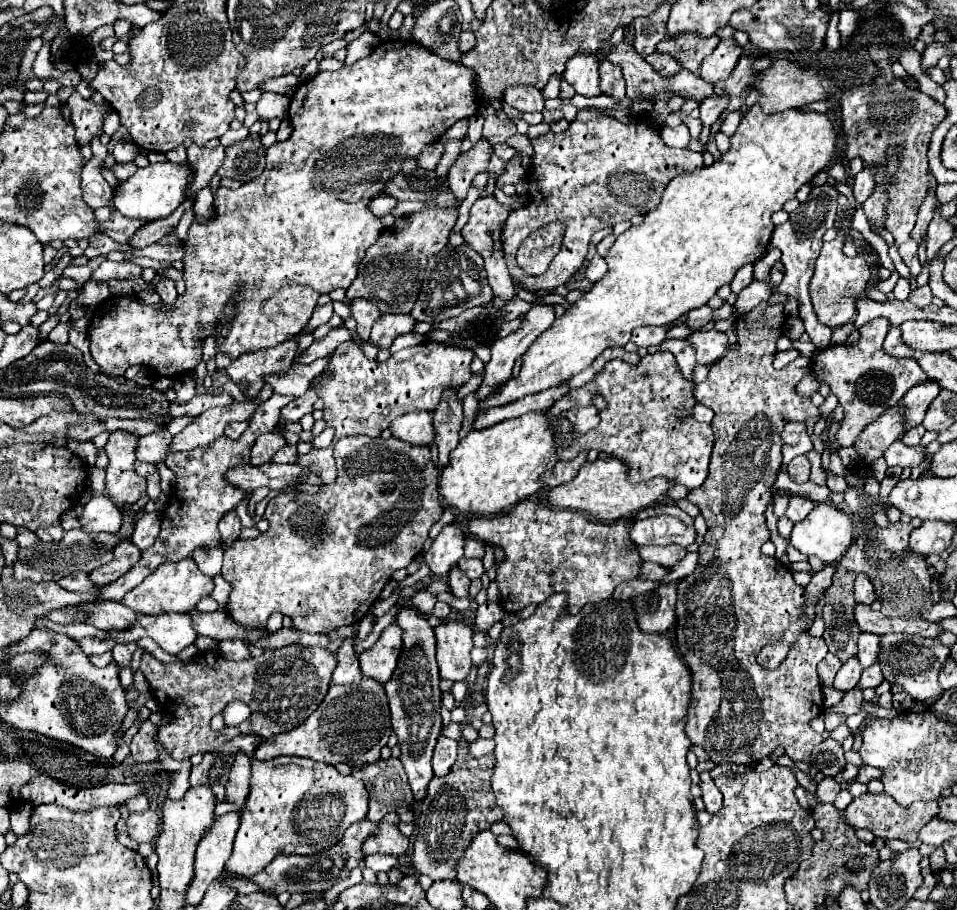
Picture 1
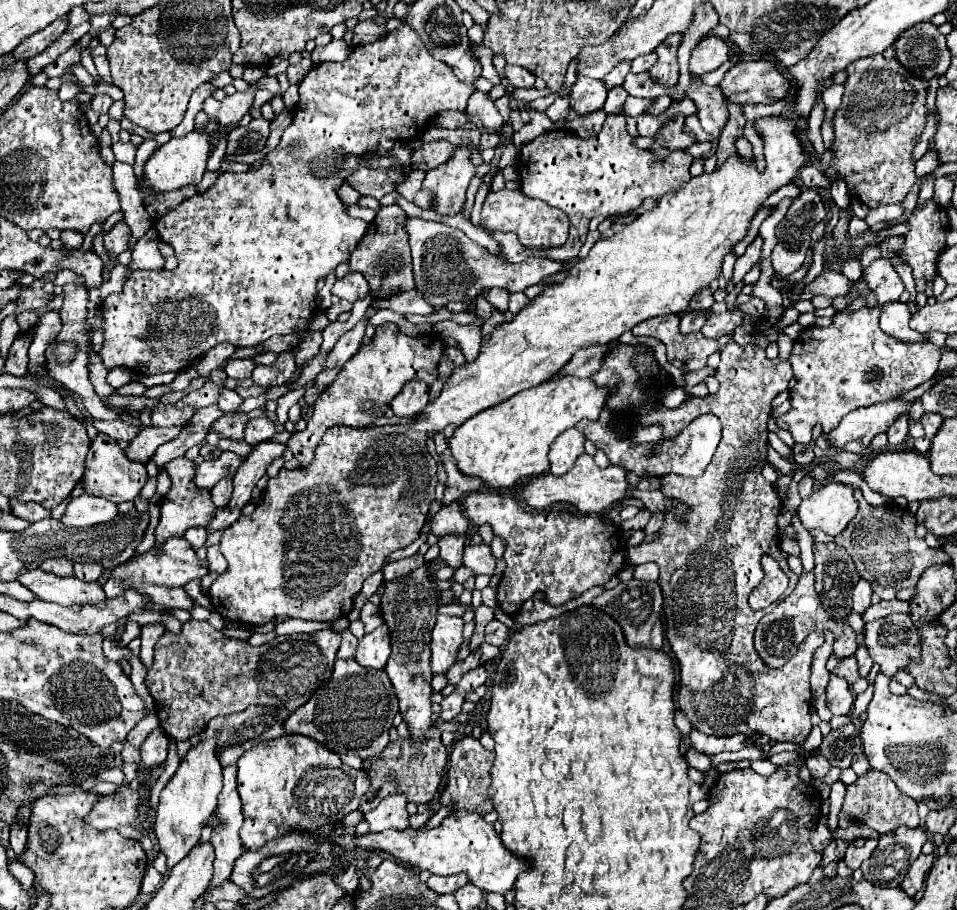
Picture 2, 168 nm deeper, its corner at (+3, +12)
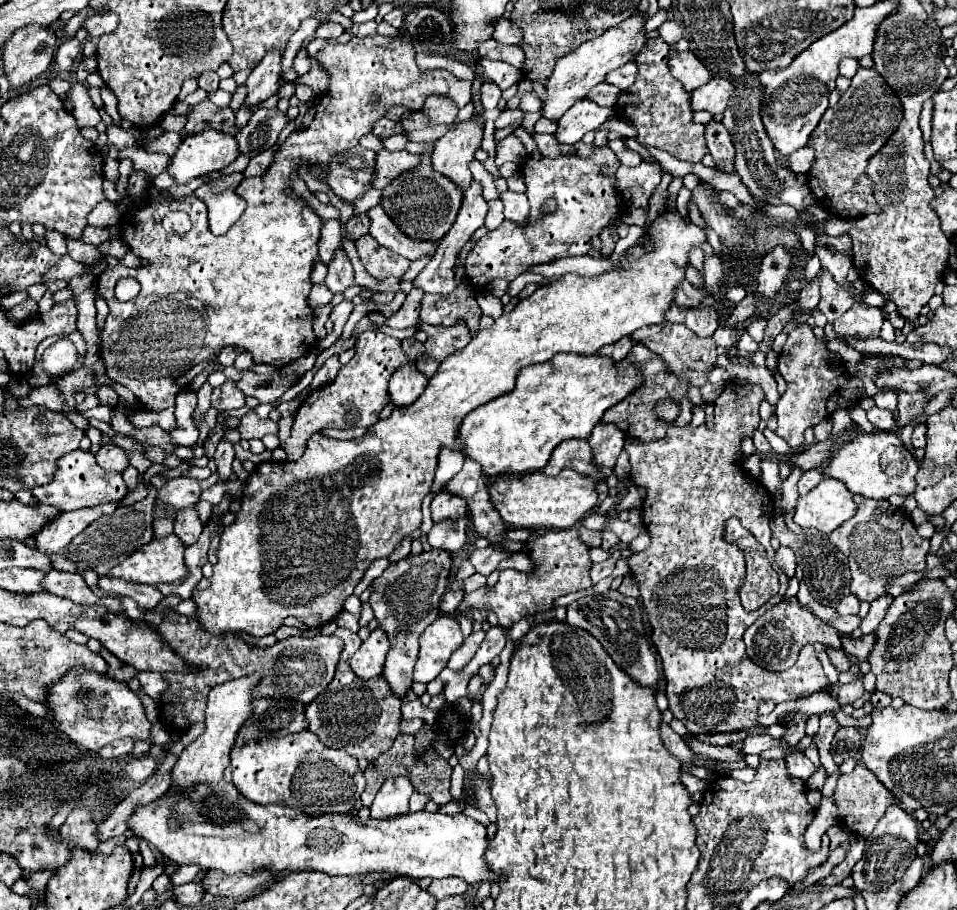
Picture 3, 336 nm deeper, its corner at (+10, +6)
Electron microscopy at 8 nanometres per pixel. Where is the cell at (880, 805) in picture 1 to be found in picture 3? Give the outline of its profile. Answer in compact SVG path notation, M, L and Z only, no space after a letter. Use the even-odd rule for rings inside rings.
M858 764L850 774L842 774L838 778L834 800L836 800L842 824L850 832L864 838L870 836L870 832L874 830L882 814L886 814L886 806L896 804L896 798L890 794L890 790L886 790L886 786L882 786L882 782L878 782L878 778L874 778L874 774L870 774L870 770L866 770L866 766L862 764Z

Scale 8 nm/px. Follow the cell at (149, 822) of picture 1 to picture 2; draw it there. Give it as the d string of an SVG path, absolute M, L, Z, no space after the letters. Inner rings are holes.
M127 762L121 766L125 774L123 784L119 784L117 792L99 796L93 810L85 816L85 822L89 826L93 826L99 832L105 832L121 824L133 824L133 820L139 814L139 802L141 802L139 792L131 788L131 780L137 776L137 766L139 764L127 764Z

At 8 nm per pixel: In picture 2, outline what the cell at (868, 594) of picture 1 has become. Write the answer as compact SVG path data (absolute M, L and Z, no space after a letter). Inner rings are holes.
M861 578L853 588L853 606L851 606L853 612L859 612L859 614L865 612L871 606L871 594L873 594L871 584Z

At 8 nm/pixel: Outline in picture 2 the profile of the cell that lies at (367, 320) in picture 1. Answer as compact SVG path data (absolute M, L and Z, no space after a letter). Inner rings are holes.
M347 272L343 278L339 278L333 286L333 294L339 296L339 298L345 298L349 302L355 302L357 298L363 298L367 292L369 292L369 282L361 276L361 272Z

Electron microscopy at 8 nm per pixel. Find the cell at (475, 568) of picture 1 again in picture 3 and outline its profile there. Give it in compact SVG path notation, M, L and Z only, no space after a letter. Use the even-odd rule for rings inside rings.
M488 546L488 548L484 548L484 550L474 550L468 560L472 562L472 566L476 568L478 574L490 576L490 574L498 568L500 560L504 560L504 558L508 558L508 556L510 556L508 550L500 550L500 548Z

